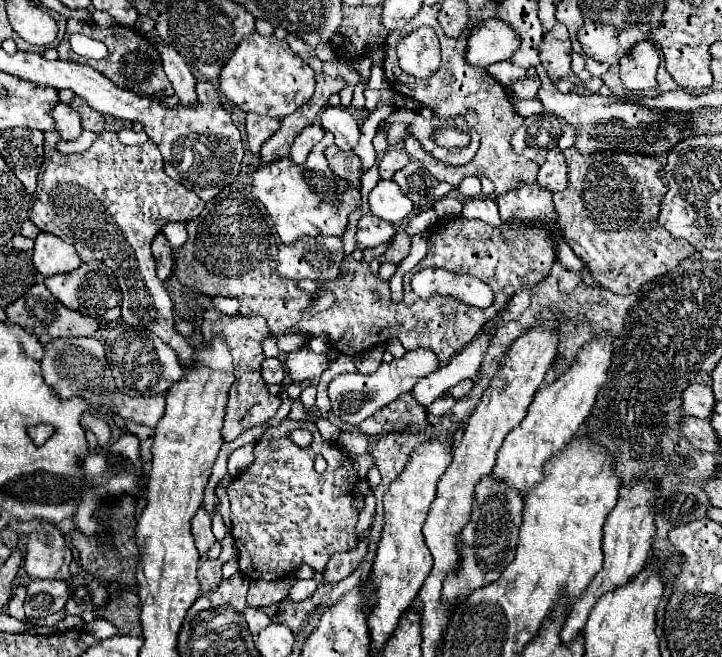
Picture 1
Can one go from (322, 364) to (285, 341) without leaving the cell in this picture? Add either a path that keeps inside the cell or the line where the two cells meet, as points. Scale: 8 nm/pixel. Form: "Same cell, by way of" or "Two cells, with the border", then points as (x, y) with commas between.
Two cells, with the border (285, 356), (288, 356), (290, 353), (294, 353), (294, 351), (299, 351), (301, 350), (301, 348), (308, 347)

